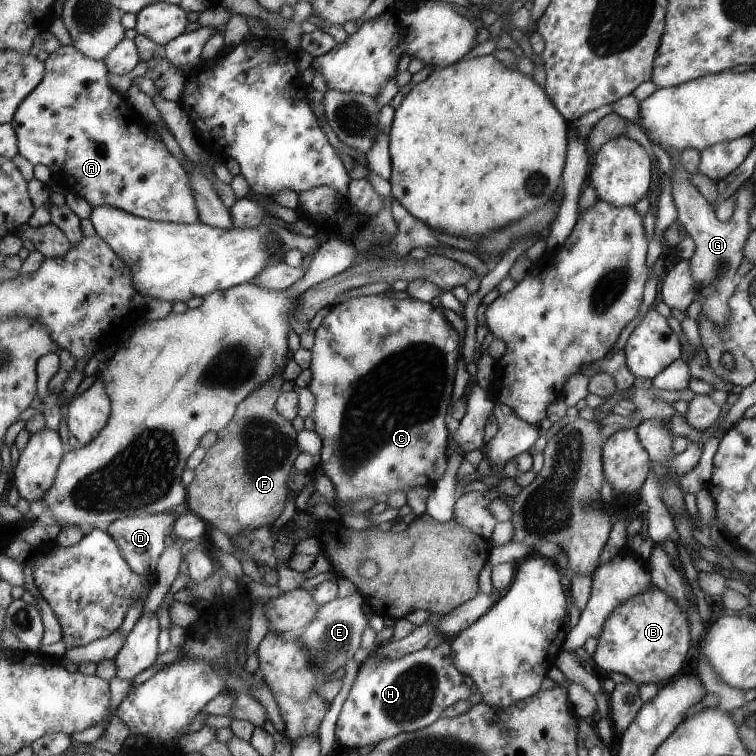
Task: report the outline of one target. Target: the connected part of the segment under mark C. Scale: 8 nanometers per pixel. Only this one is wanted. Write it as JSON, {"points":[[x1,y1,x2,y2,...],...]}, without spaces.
{"points":[[384,294,351,298,348,302,331,306,328,315,319,328,315,330,314,345,311,348,312,362,310,365,311,380,307,386,316,398,315,431,321,436,323,447,317,458,321,472,328,476,335,486,337,501,354,501,355,499,374,499,382,493,391,495,396,491,405,494,416,486,432,487,447,472,446,448,448,448,448,431,446,430,446,412,452,398,452,384,456,376,456,362,462,348,462,338,454,330,450,321,444,318,442,306,436,308,412,297,404,299,385,298]]}

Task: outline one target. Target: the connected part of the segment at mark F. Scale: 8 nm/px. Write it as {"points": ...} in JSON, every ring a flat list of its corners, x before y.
{"points":[[282,370,275,372,268,382,260,385,252,394,238,406,236,415,217,433,214,445,207,448,202,461,195,468,194,480,188,485,188,510,204,519,210,526,219,528,230,538,246,529,252,530,264,525,272,526,273,522,284,510,284,496,286,492,286,480,289,479,294,458,298,456,296,446,296,430,290,422,286,422,275,404,282,394,283,380]]}

